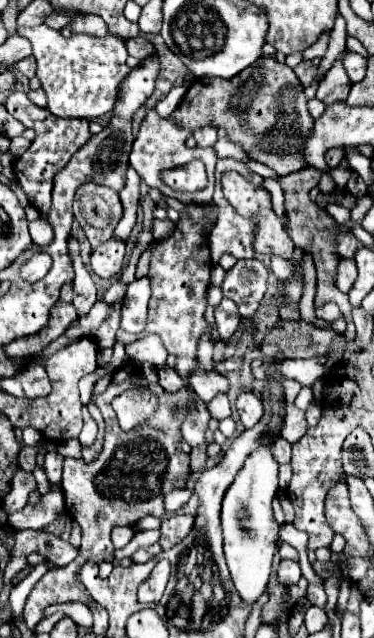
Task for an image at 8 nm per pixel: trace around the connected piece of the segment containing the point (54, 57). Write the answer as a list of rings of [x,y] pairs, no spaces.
[[[45,23],[32,27],[19,27],[17,33],[28,36],[32,42],[33,56],[38,62],[38,80],[48,96],[46,108],[58,118],[86,118],[96,120],[114,108],[118,98],[118,86],[130,72],[126,66],[126,46],[116,36],[70,36],[65,38],[59,31]]]

